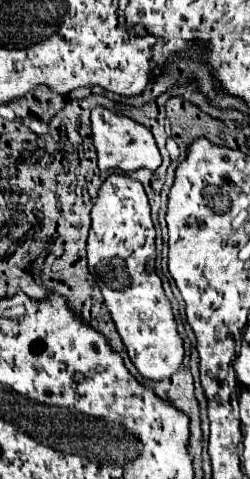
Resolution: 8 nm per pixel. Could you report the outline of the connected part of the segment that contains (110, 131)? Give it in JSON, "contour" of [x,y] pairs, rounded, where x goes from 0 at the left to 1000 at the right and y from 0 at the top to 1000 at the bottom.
{"contour":[[[384,221],[360,238],[368,251],[368,296],[392,322],[392,351],[400,355],[480,355],[480,359],[536,359],[552,351],[592,351],[624,355],[648,342],[640,317],[624,309],[624,296],[600,280],[600,271],[488,238],[440,234],[416,221]]]}

